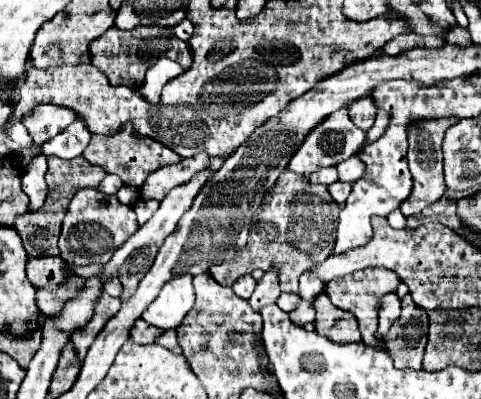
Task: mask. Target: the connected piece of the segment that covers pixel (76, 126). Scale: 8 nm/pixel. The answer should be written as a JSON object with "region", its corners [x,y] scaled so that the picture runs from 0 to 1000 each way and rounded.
{"region":[[[156,298],[131,333],[123,333],[114,348],[87,363],[87,386],[114,388],[127,398],[152,398],[173,383],[189,348],[185,323],[177,323],[177,308]]]}

